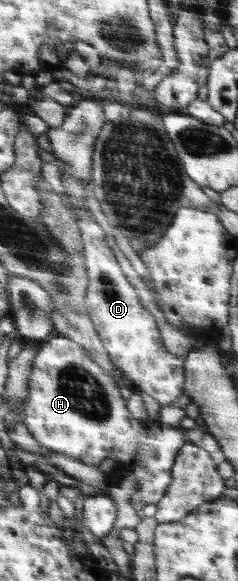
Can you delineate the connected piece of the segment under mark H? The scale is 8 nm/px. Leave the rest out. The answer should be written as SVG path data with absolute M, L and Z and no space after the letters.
M57 335L43 342L35 357L29 380L28 395L22 409L17 409L16 412L24 420L33 438L42 446L91 466L98 467L111 456L118 458L123 475L137 476L137 491L130 496L130 505L137 511L145 508L147 504L157 504L163 498L173 480L171 469L176 456L188 440L209 453L220 450L217 441L204 425L187 430L164 425L158 418L135 420L127 410L125 400L119 396L120 388L115 386L111 376L90 357L89 352L81 344L65 336Z

